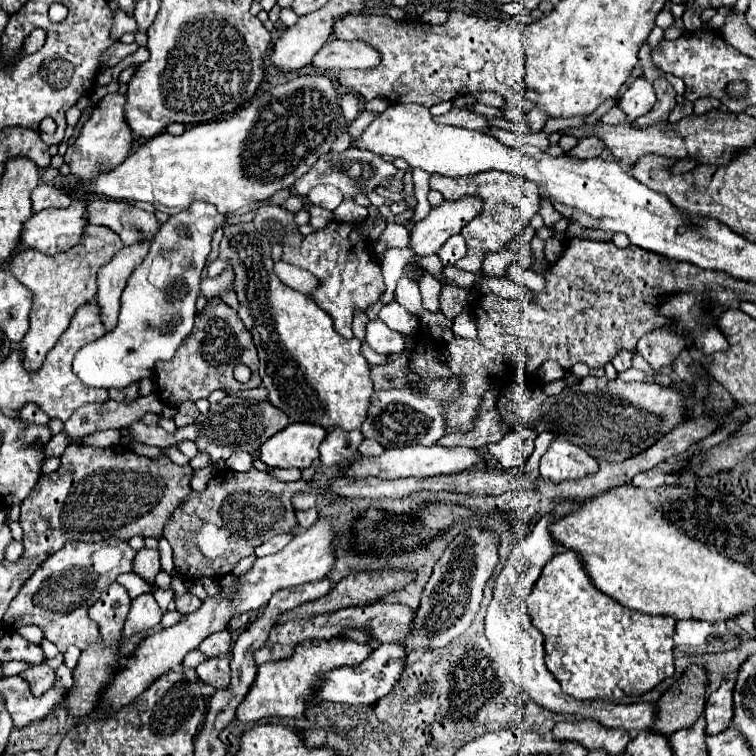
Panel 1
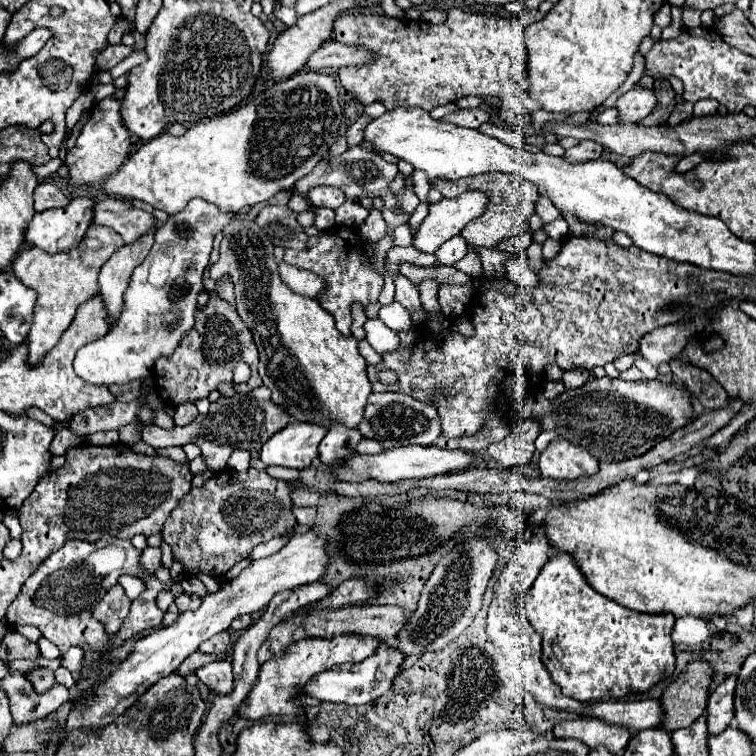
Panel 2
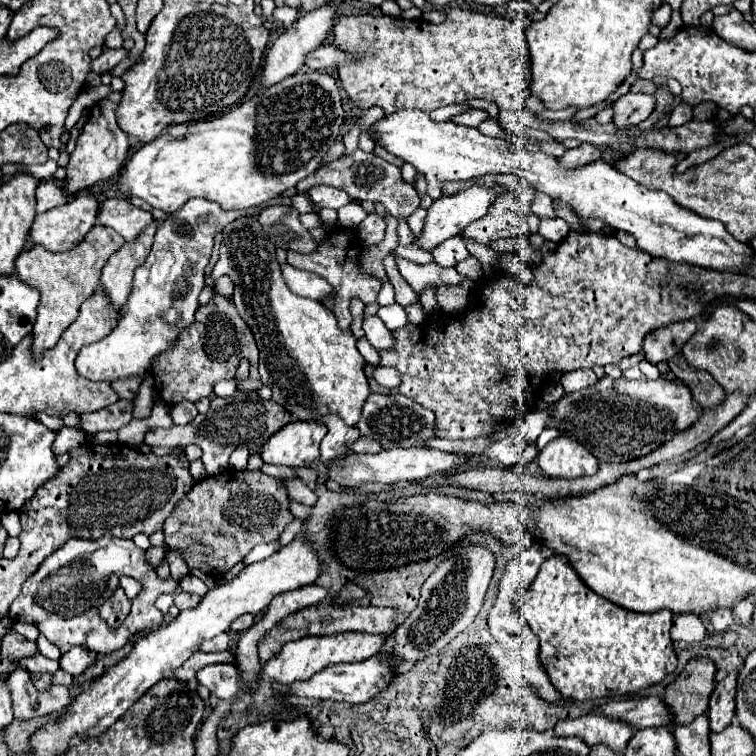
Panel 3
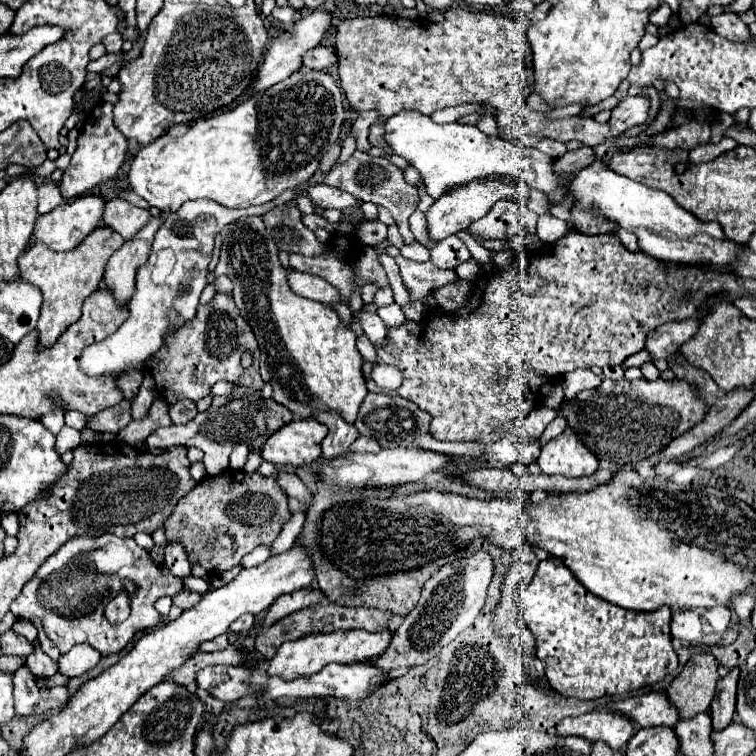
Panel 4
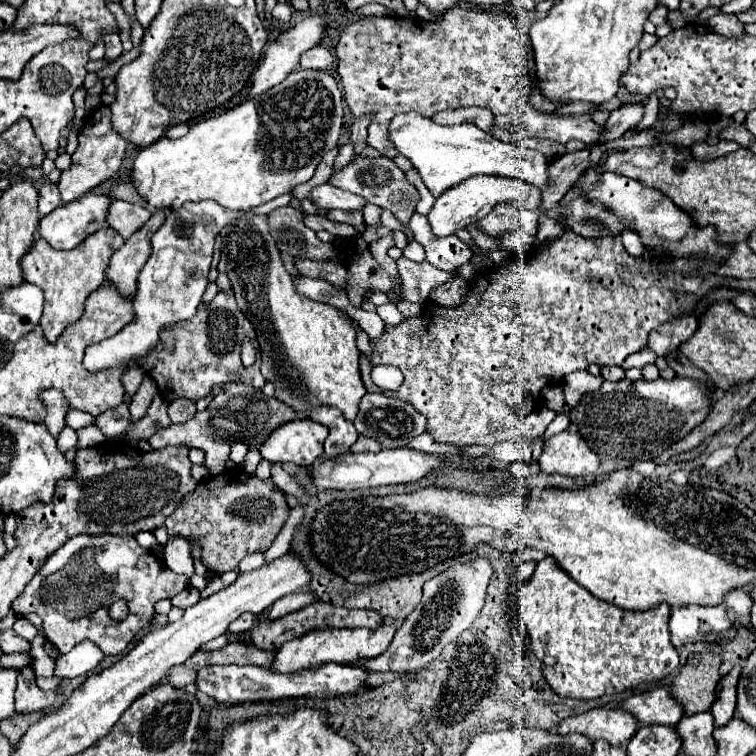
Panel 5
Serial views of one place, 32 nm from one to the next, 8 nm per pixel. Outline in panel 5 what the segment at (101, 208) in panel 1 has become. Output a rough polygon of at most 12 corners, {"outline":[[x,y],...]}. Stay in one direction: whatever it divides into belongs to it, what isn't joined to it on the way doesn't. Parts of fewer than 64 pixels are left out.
{"outline":[[112,200],[106,222],[124,240],[152,214],[130,202]]}

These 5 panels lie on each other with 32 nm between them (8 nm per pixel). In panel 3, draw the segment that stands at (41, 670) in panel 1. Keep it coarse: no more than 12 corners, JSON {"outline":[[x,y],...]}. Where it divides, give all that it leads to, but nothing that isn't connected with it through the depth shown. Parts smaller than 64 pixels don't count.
{"outline":[[34,672],[34,682],[38,692],[52,686],[52,674]]}

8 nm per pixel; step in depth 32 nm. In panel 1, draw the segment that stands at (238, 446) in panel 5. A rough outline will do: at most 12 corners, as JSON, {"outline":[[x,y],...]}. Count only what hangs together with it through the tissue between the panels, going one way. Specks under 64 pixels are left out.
{"outline":[[234,452],[228,468],[248,472],[254,468],[252,454]]}

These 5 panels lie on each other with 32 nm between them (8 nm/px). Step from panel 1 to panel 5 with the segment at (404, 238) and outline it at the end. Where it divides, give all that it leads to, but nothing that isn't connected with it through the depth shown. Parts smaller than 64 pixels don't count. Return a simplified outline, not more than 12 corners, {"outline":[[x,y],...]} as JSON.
{"outline":[[356,154],[328,184],[408,220],[420,196],[386,156]]}

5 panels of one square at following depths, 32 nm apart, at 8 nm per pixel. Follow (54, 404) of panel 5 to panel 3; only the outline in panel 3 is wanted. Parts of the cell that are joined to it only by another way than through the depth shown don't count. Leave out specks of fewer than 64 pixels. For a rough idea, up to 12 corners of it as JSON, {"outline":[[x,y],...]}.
{"outline":[[44,412],[34,416],[38,422],[45,424],[50,430],[60,430],[63,419],[50,416]]}

